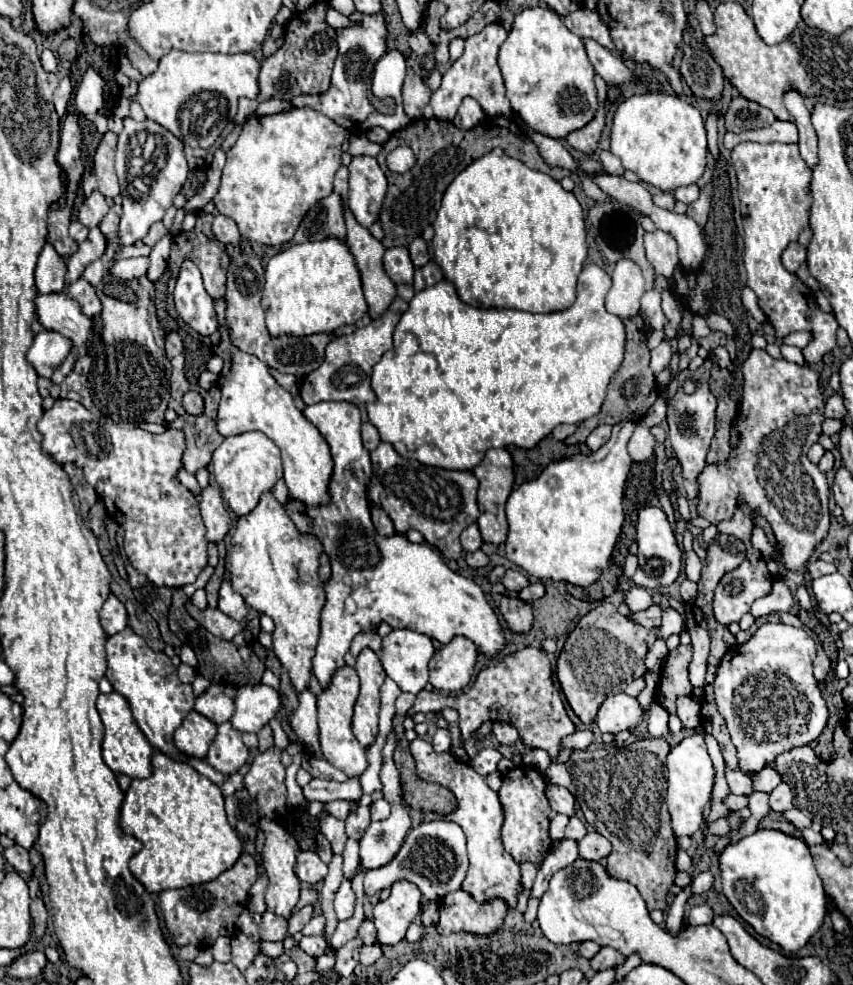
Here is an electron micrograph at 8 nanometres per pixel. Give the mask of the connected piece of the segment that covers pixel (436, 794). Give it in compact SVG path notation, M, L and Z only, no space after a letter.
M403 716L393 718L393 732L397 736L395 764L401 774L405 804L411 806L413 810L423 810L423 812L437 812L437 814L455 812L457 802L455 802L455 796L451 794L451 790L447 790L439 784L429 784L417 776L415 760L411 758L409 742L405 738Z

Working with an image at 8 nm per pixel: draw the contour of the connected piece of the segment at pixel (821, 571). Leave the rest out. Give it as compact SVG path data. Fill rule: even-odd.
M821 560L809 562L811 578L819 578L819 576L825 576L825 574L833 574L833 572L837 572L835 564L827 564L827 562L821 562Z

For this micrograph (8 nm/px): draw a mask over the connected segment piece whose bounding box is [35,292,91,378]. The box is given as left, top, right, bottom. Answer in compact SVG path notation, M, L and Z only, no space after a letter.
M51 292L35 296L35 312L45 330L53 330L71 338L71 354L57 368L57 374L67 376L77 360L77 350L85 344L91 332L91 318L81 312L81 306L67 292Z

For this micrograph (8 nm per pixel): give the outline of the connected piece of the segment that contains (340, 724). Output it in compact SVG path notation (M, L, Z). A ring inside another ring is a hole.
M343 666L335 676L327 690L321 692L317 698L317 712L319 712L319 734L321 734L321 750L323 758L333 764L335 768L343 770L349 778L359 778L363 770L367 770L367 754L365 748L355 742L351 734L351 710L355 706L355 698L359 696L359 676L353 668Z

